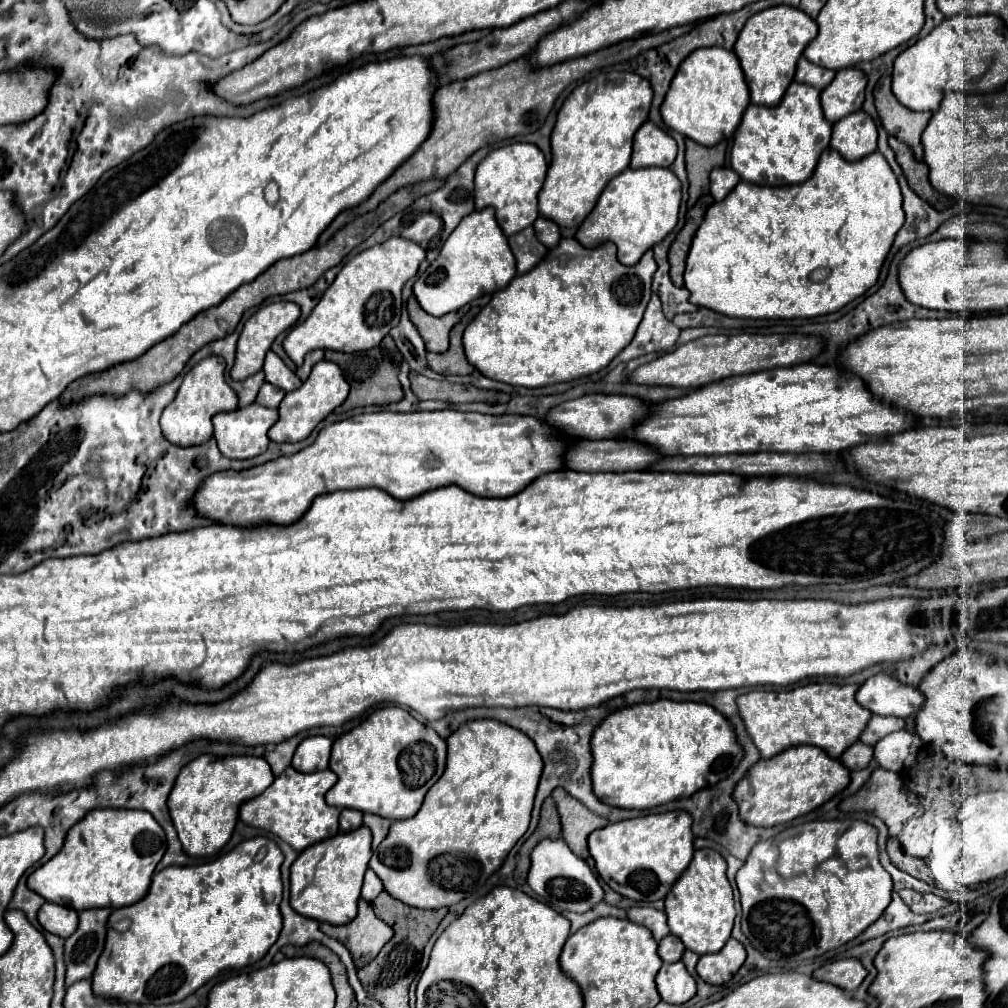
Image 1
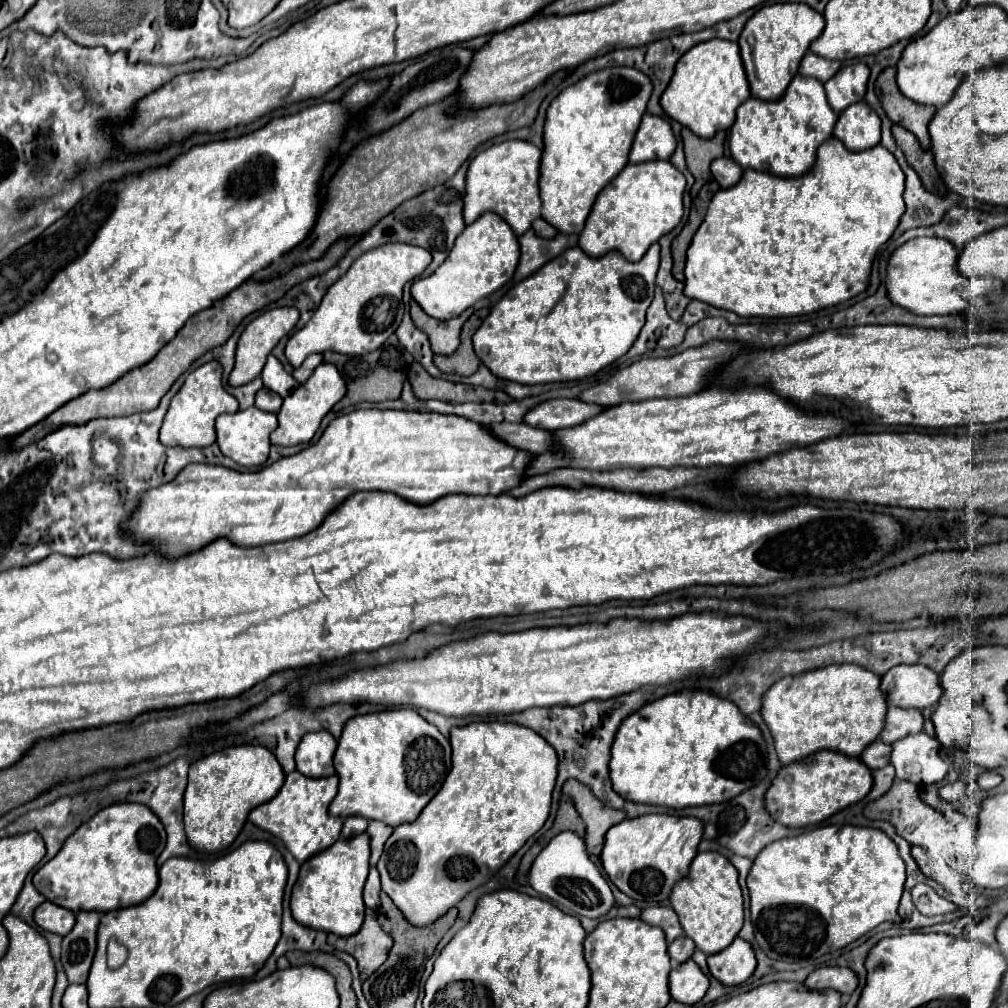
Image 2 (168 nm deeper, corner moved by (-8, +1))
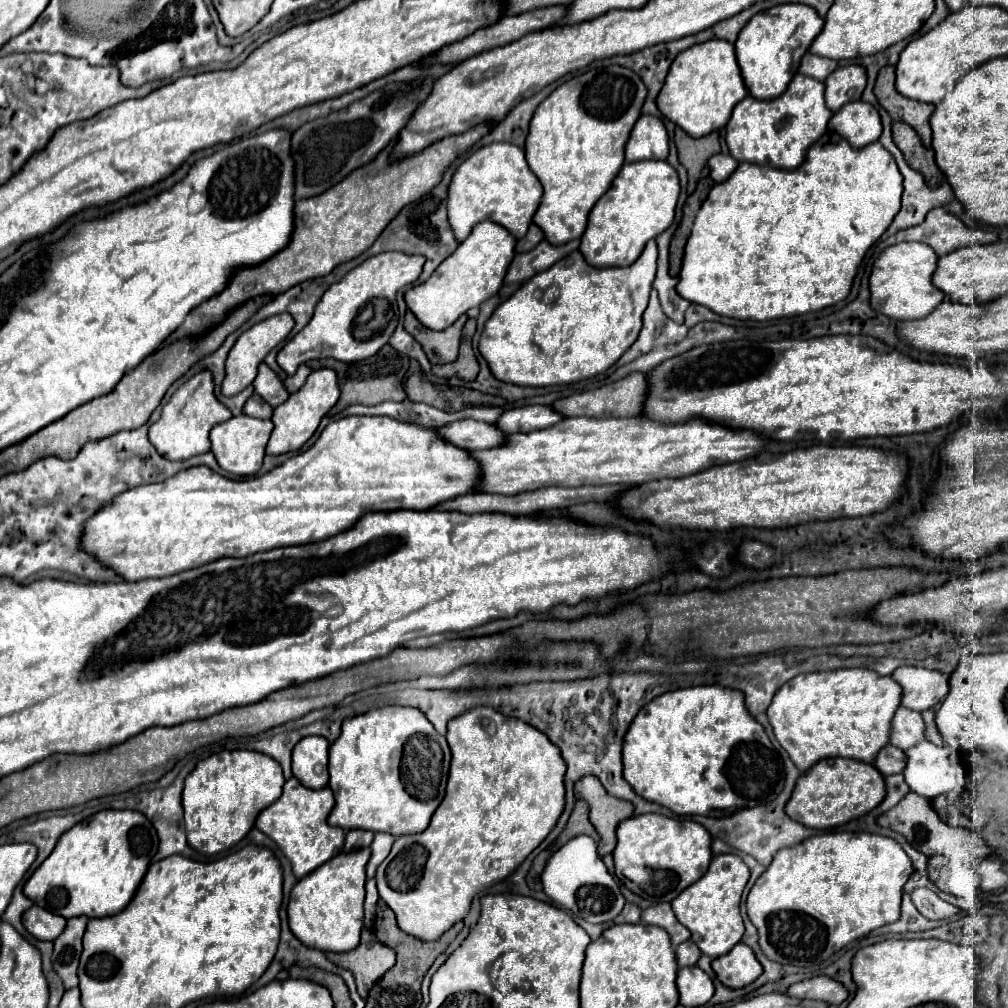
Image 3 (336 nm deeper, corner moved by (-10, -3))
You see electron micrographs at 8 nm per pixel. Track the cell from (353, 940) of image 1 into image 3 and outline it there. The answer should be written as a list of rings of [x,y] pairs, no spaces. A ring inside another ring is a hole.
[[[366,928],[362,930],[358,948],[342,954],[328,952],[326,958],[332,964],[342,966],[354,974],[356,988],[362,1000],[366,1000],[372,984],[376,984],[376,980],[380,980],[380,976],[384,976],[384,972],[388,972],[396,964],[396,952],[380,944],[376,936]]]

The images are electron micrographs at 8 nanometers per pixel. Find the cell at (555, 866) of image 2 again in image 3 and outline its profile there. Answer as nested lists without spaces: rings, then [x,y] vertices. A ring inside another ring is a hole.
[[[576,836],[568,844],[564,844],[548,860],[542,872],[542,884],[544,884],[544,892],[552,900],[562,904],[576,918],[592,924],[610,922],[624,908],[624,896],[620,894],[620,888],[612,878],[612,874],[608,872],[606,864],[598,856],[598,846],[590,836]]]

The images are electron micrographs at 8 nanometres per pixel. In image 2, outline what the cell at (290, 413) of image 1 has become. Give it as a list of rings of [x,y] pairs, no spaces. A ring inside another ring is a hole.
[[[320,364],[304,384],[300,384],[290,396],[284,398],[284,404],[282,404],[282,408],[278,412],[278,428],[270,436],[272,444],[294,446],[294,444],[310,442],[312,436],[316,434],[316,430],[320,428],[322,418],[344,396],[346,396],[346,384],[344,384],[340,372],[336,370],[336,366],[334,364]]]

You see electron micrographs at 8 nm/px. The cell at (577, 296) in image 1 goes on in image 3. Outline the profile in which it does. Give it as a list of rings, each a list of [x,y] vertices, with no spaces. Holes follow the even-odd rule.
[[[648,240],[634,264],[626,268],[594,268],[586,264],[578,250],[574,250],[552,268],[530,278],[494,310],[480,336],[478,350],[488,362],[490,372],[498,380],[518,386],[572,384],[606,372],[638,338],[642,314],[648,306],[648,294],[656,274],[656,256],[656,242]]]

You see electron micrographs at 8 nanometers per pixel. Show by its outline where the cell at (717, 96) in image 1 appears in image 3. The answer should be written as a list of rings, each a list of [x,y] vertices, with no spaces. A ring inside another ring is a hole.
[[[708,40],[696,44],[680,56],[670,66],[666,82],[658,96],[660,112],[678,124],[684,132],[694,138],[706,136],[718,128],[724,128],[732,108],[746,96],[746,86],[740,76],[740,68],[734,56],[734,46],[726,40]]]

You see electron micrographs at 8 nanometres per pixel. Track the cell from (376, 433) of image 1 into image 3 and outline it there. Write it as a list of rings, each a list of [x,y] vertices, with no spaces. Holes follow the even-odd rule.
[[[346,416],[340,418],[336,422],[330,422],[322,434],[318,436],[318,440],[302,454],[286,460],[280,466],[276,466],[274,470],[254,476],[254,478],[246,478],[246,480],[230,480],[224,478],[216,472],[212,472],[206,466],[194,466],[188,470],[180,470],[176,476],[158,482],[158,484],[144,484],[144,486],[136,486],[130,488],[126,492],[122,492],[120,496],[114,496],[104,508],[100,508],[100,512],[92,514],[86,522],[84,522],[84,532],[82,532],[82,548],[84,552],[92,554],[98,562],[106,564],[106,568],[114,570],[118,576],[122,576],[126,582],[138,582],[138,580],[146,580],[146,578],[166,578],[172,574],[178,574],[182,570],[192,570],[196,566],[204,566],[208,562],[214,562],[218,558],[246,558],[250,554],[262,552],[262,550],[272,550],[276,546],[298,546],[298,544],[308,544],[308,542],[320,542],[324,538],[330,538],[338,532],[344,532],[348,528],[352,528],[352,524],[358,520],[358,516],[366,514],[366,512],[394,512],[394,510],[430,510],[432,506],[444,502],[444,500],[452,500],[456,496],[468,494],[476,488],[476,484],[480,482],[480,466],[478,462],[464,450],[458,448],[454,444],[444,442],[436,432],[432,432],[432,428],[422,428],[418,424],[404,424],[400,420],[388,418],[388,416]]]

